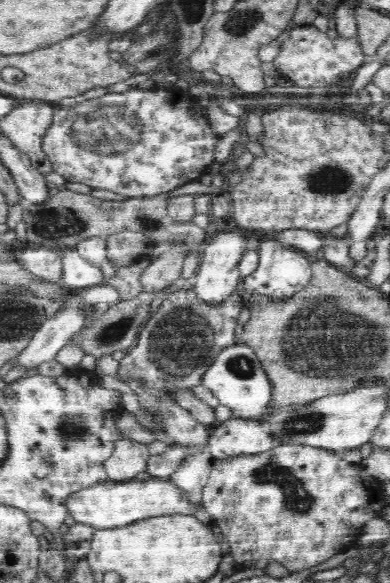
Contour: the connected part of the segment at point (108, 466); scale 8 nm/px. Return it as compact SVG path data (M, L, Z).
M132 439L118 440L113 455L104 464L108 480L125 481L135 479L147 468L150 454L146 444Z

